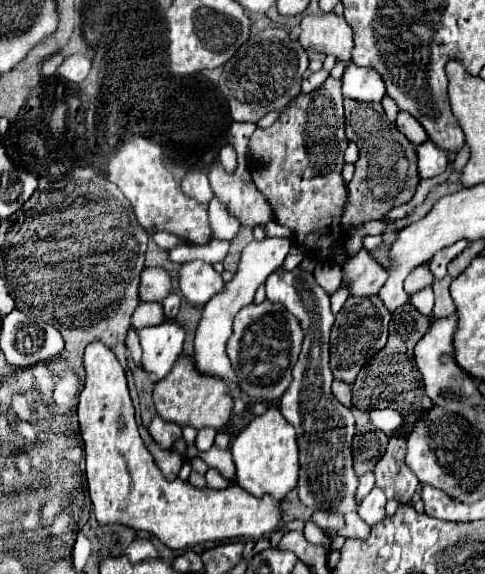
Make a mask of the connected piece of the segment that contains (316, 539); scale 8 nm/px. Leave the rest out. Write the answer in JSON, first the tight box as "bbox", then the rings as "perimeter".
{"bbox":[304,518,330,552],"perimeter":[[[308,518],[306,520],[306,528],[304,528],[304,536],[306,536],[306,540],[308,542],[312,542],[312,544],[322,544],[324,548],[326,548],[326,552],[328,552],[328,544],[330,544],[330,538],[320,530],[320,528],[316,528],[316,524],[312,524],[312,520]]]}

